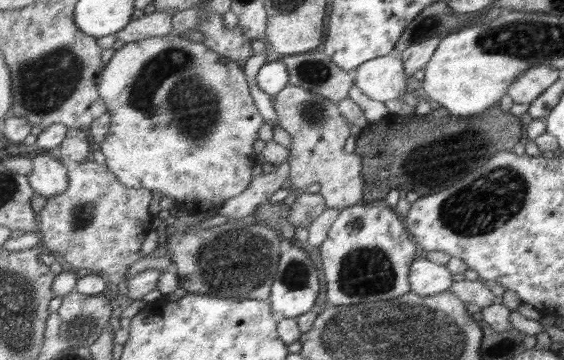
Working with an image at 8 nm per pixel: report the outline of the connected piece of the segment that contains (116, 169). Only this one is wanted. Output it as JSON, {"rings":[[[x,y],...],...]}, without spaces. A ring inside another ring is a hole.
{"rings":[[[171,32],[165,36],[147,37],[145,40],[125,43],[115,51],[107,65],[104,66],[99,93],[103,97],[105,104],[108,105],[107,113],[112,116],[108,136],[100,144],[99,150],[105,156],[104,164],[115,173],[117,180],[120,180],[121,184],[136,189],[146,188],[155,192],[158,196],[169,196],[169,198],[175,200],[177,208],[186,210],[191,214],[207,214],[212,209],[217,210],[224,206],[229,199],[232,199],[233,196],[240,195],[241,192],[247,190],[247,184],[251,182],[251,168],[253,168],[253,162],[255,162],[251,144],[257,140],[257,130],[260,130],[261,126],[263,126],[263,116],[259,114],[259,110],[253,104],[245,72],[237,66],[237,62],[234,60],[222,57],[220,53],[213,52],[208,45],[181,37],[176,32]]]}

